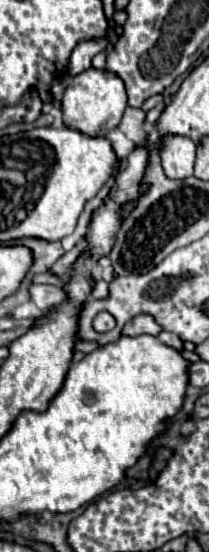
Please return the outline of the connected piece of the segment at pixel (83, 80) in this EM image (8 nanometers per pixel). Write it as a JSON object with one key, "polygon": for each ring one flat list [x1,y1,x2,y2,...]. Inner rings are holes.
{"polygon":[[88,68,86,72,68,80,68,88,62,98,62,120,66,126,86,134,110,134,118,124,126,108,126,90,124,82,106,70]]}

